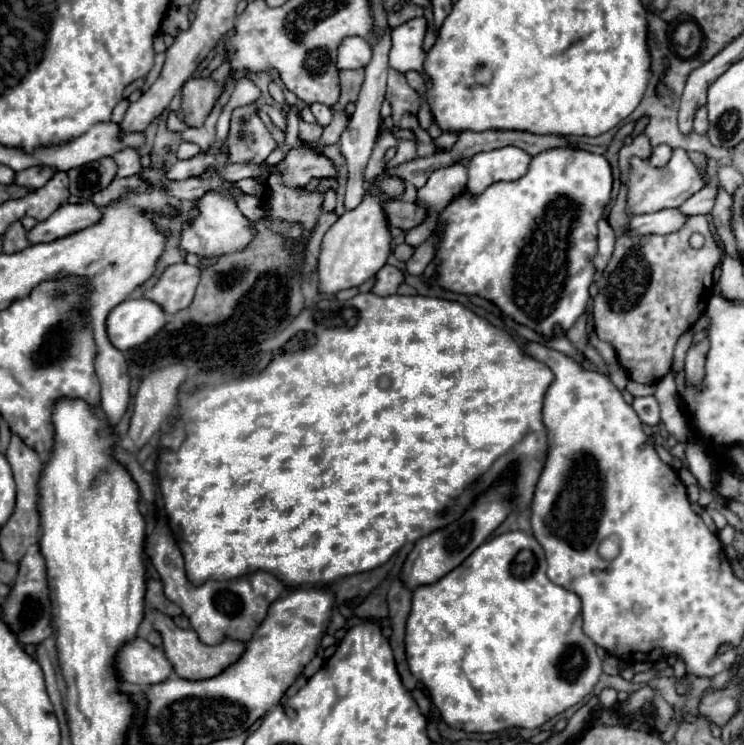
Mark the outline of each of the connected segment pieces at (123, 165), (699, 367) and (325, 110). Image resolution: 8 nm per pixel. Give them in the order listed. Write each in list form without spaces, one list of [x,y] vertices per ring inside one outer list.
[[[121,150],[119,154],[115,154],[113,160],[119,166],[119,172],[117,172],[119,178],[127,178],[127,176],[133,176],[133,174],[141,172],[137,150]]]
[[[703,338],[699,344],[689,348],[687,358],[685,358],[685,374],[689,382],[701,382],[707,350],[709,350],[709,338]]]
[[[319,102],[317,104],[311,104],[311,112],[313,112],[317,124],[321,124],[321,126],[327,126],[333,120],[333,112],[325,104],[319,104]]]

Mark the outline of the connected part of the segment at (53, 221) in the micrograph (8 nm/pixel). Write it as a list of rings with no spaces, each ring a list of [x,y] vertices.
[[[81,202],[81,204],[63,204],[57,212],[53,212],[45,222],[39,222],[29,234],[31,244],[41,244],[41,242],[53,242],[65,236],[71,236],[75,232],[81,232],[103,218],[103,208],[91,204],[91,202]]]

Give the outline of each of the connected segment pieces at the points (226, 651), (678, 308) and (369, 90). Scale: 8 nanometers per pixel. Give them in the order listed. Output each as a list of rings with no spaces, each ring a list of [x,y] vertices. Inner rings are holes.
[[[151,610],[149,618],[153,622],[153,630],[157,630],[161,634],[163,650],[165,650],[167,660],[173,664],[173,672],[177,676],[181,676],[181,678],[189,678],[189,680],[193,680],[193,678],[211,678],[213,674],[219,674],[221,670],[225,670],[225,666],[229,666],[229,662],[235,662],[241,656],[241,650],[245,650],[243,642],[231,640],[231,638],[225,638],[215,646],[207,646],[207,644],[203,644],[199,640],[195,630],[177,628],[173,624],[171,616],[165,616],[165,614],[157,612],[157,610]]]
[[[639,134],[633,144],[619,150],[621,190],[609,214],[609,224],[615,230],[615,252],[599,280],[599,294],[593,300],[593,322],[599,340],[613,344],[627,376],[641,384],[657,384],[671,368],[673,348],[677,338],[687,332],[699,316],[703,316],[713,290],[713,270],[721,262],[721,248],[713,240],[705,216],[691,216],[677,234],[645,234],[633,236],[627,230],[631,214],[627,214],[627,182],[631,164],[629,158],[637,154],[649,160],[653,146],[645,134]],[[701,232],[705,246],[693,250],[689,236]]]
[[[385,30],[385,38],[381,38],[381,46],[373,46],[373,58],[371,62],[365,66],[365,82],[361,86],[359,92],[359,100],[357,100],[357,108],[355,114],[351,116],[351,122],[347,124],[345,132],[341,134],[341,152],[347,160],[347,170],[349,170],[349,180],[347,180],[347,192],[345,192],[345,210],[355,210],[363,198],[365,198],[365,166],[367,160],[373,152],[377,134],[379,134],[379,108],[381,102],[385,100],[385,80],[387,80],[387,52],[389,52],[389,30]]]

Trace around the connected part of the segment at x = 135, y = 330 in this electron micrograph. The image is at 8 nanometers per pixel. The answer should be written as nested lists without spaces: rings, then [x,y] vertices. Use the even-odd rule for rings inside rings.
[[[145,298],[123,300],[107,316],[107,336],[117,350],[147,342],[165,324],[165,312]]]

